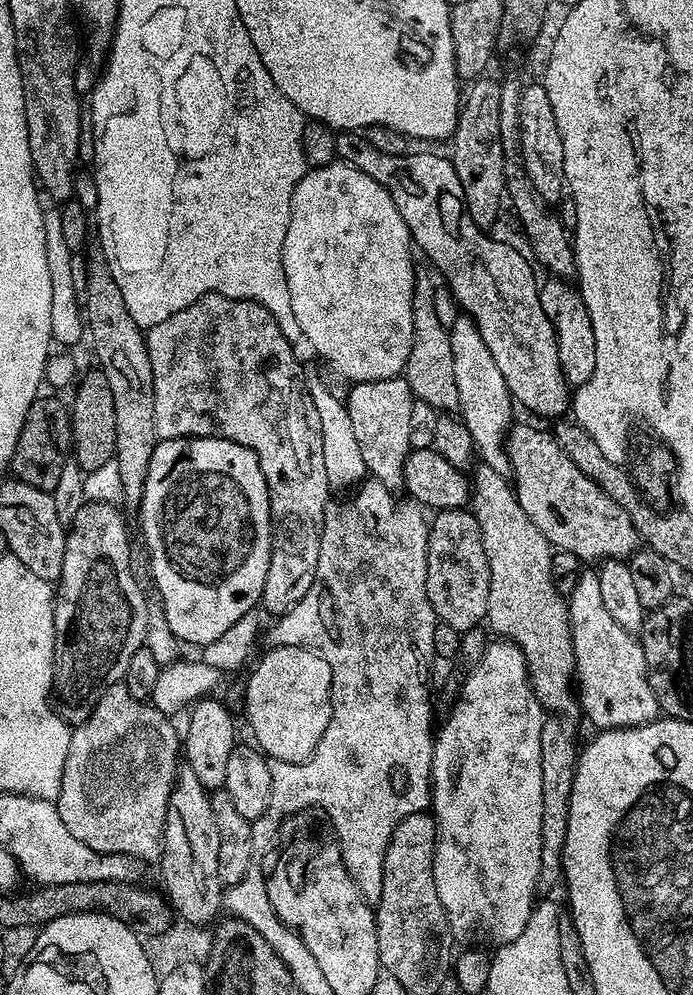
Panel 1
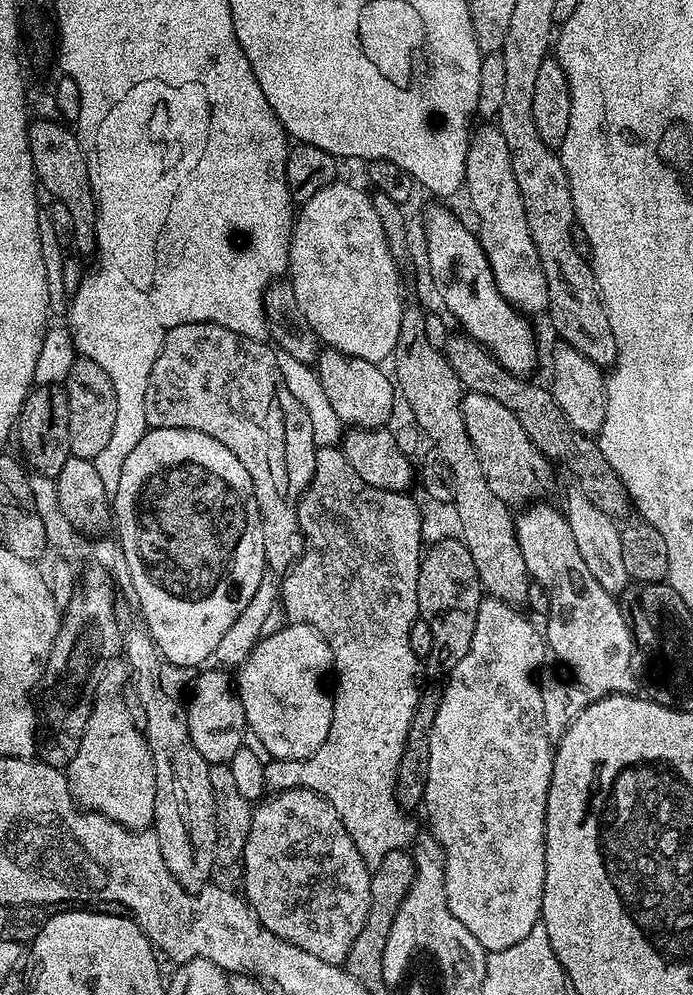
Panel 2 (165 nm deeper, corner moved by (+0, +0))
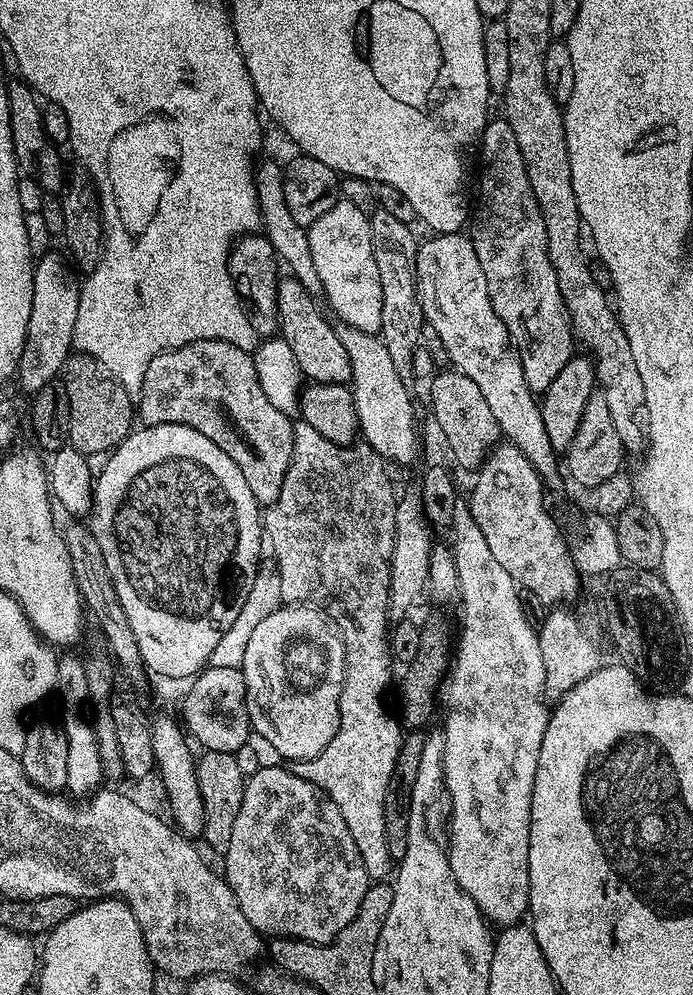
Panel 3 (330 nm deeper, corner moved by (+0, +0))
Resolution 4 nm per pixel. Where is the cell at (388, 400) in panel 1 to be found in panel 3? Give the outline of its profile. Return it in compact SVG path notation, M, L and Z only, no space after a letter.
M290 274L285 275L285 280L284 277L277 279L276 289L280 315L279 335L290 346L290 350L294 350L301 377L313 384L348 384L352 379L350 358L342 342L338 342L333 321L326 315L323 307L320 309L316 305L319 304L317 297L312 296L310 290L306 290L306 286L302 286L302 282L298 282Z

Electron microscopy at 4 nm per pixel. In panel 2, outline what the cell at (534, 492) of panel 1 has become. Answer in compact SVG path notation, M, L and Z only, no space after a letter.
M465 391L462 406L462 418L466 422L466 434L470 434L470 442L474 442L474 450L482 462L482 470L486 474L486 482L490 482L490 490L502 498L502 502L509 506L527 505L537 498L544 498L552 488L552 470L554 464L540 452L538 446L531 440L526 430L522 428L516 414L502 406L501 402L496 402L485 394Z

